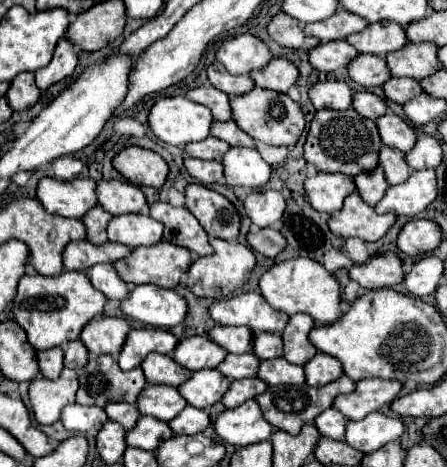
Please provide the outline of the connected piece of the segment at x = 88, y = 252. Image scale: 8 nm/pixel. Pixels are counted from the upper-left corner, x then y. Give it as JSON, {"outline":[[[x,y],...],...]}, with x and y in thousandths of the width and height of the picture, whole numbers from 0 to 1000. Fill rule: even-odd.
{"outline":[[[161,516],[148,525],[139,555],[143,576],[183,580],[215,563],[255,563],[291,542],[291,529],[237,516],[233,525],[206,525],[197,516]]]}

